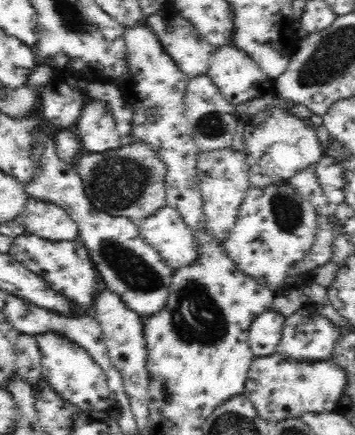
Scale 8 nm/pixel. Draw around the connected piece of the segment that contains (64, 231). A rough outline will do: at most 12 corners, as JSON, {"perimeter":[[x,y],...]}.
{"perimeter":[[29,198],[19,218],[29,234],[78,240],[78,225],[55,203]]}

